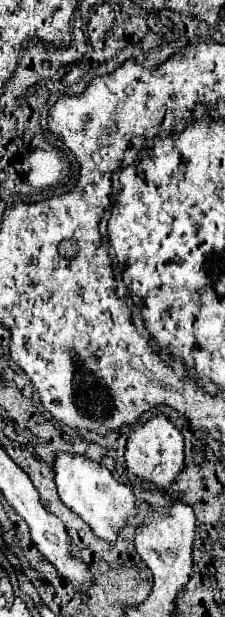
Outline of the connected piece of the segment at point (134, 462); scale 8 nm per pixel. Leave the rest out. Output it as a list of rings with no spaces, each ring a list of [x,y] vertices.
[[[163,414],[153,416],[149,422],[145,422],[143,426],[137,426],[131,432],[127,440],[127,450],[125,450],[125,464],[133,476],[153,482],[159,490],[167,490],[185,468],[183,434]]]

